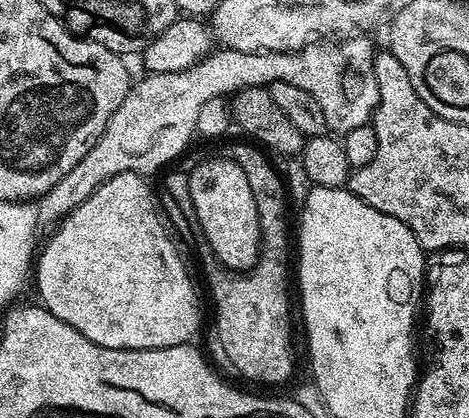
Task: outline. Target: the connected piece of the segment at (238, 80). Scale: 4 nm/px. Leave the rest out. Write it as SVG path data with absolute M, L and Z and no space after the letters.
M355 35L337 40L335 43L313 43L304 49L299 49L297 53L247 53L220 47L186 71L145 74L138 83L131 84L121 106L110 117L106 131L99 137L98 143L87 152L86 158L37 200L39 217L37 224L42 227L57 224L74 207L80 206L88 199L106 179L113 178L114 175L136 173L143 177L150 177L150 174L183 153L191 137L195 136L202 104L212 98L235 95L238 90L246 87L255 85L270 87L276 81L285 81L294 83L294 87L302 87L302 91L310 91L318 107L322 107L322 116L326 118L329 130L336 135L343 135L354 131L354 127L369 124L372 120L372 112L375 111L378 103L378 81L374 79L377 50L372 49L368 39L364 35Z

